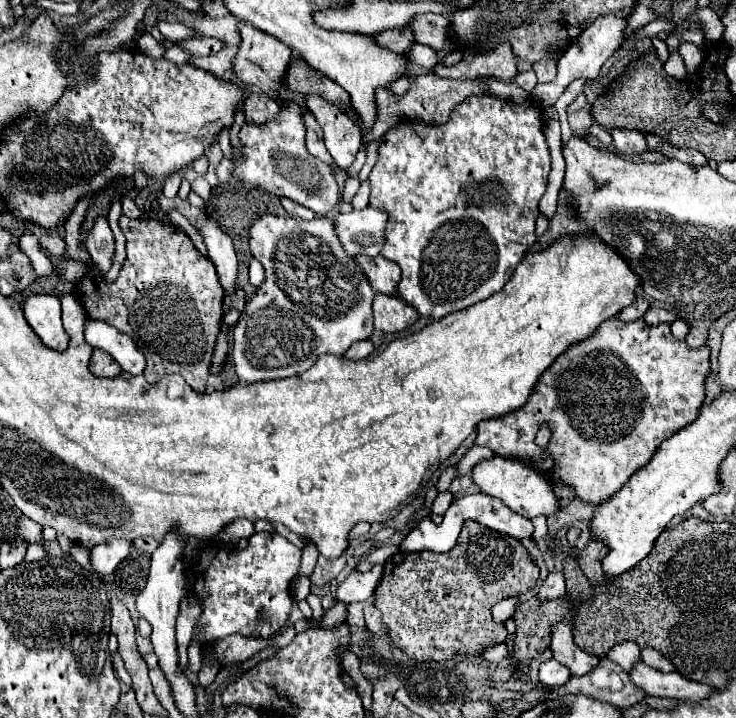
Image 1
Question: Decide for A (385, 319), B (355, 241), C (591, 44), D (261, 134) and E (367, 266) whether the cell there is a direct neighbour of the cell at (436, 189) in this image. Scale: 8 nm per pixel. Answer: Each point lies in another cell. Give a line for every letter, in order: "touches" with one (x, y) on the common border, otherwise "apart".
A: touches (408, 304)
B: touches (384, 226)
C: touches (537, 102)
D: apart
E: touches (397, 266)

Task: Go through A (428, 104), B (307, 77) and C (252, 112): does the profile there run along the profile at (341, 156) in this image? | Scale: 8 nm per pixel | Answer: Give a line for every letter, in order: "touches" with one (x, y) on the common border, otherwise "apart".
A: touches (357, 124)
B: touches (326, 99)
C: apart

